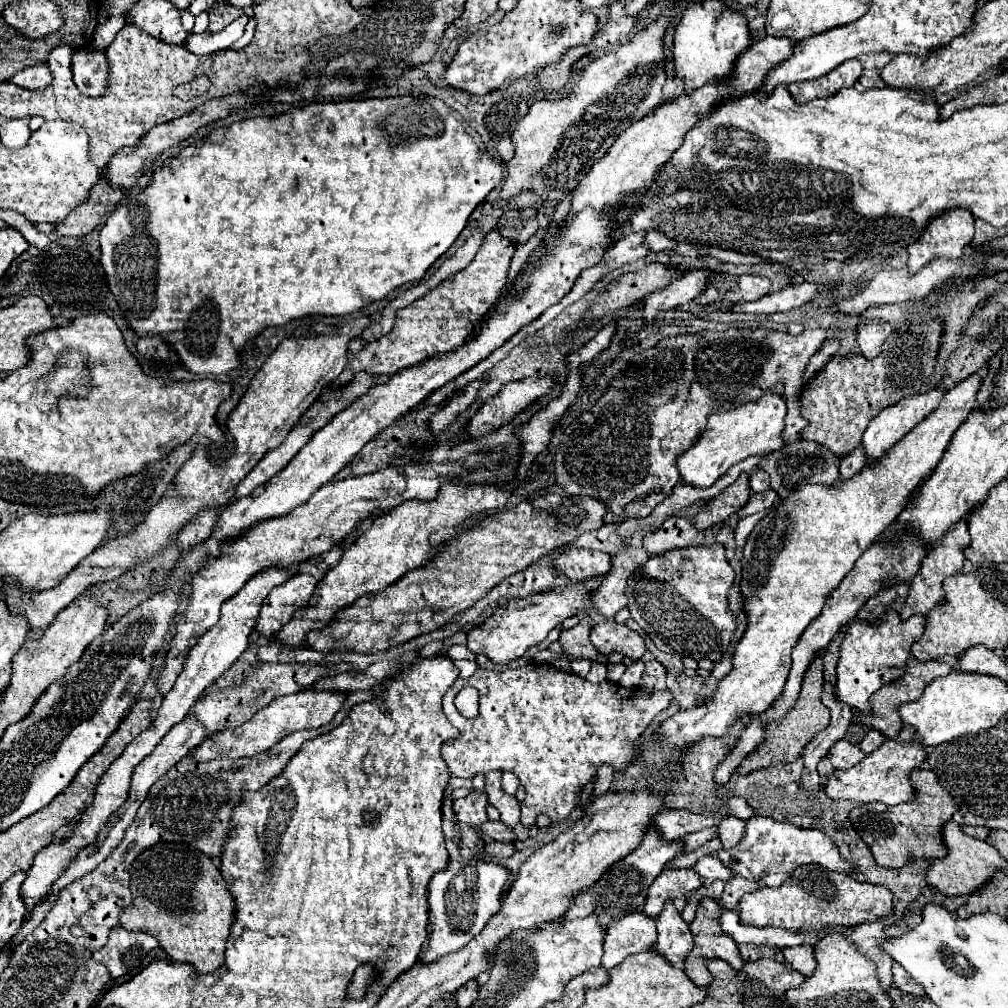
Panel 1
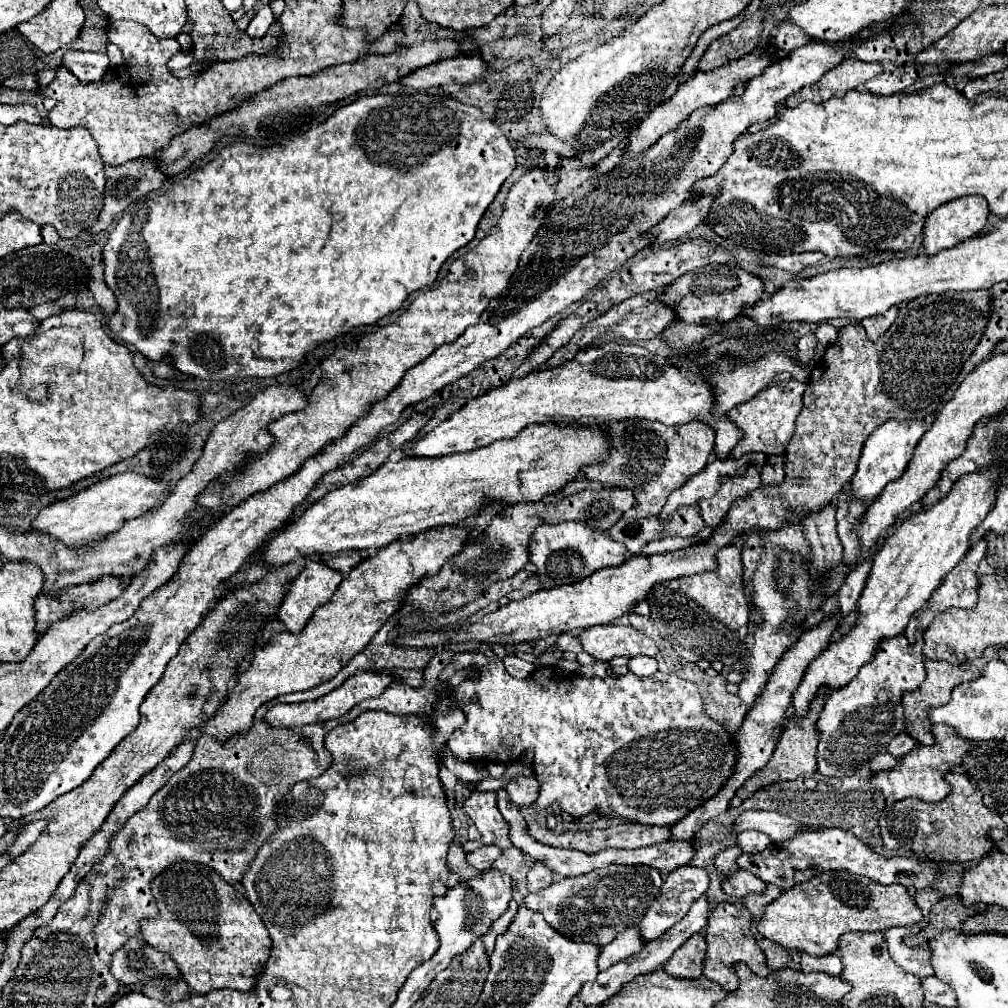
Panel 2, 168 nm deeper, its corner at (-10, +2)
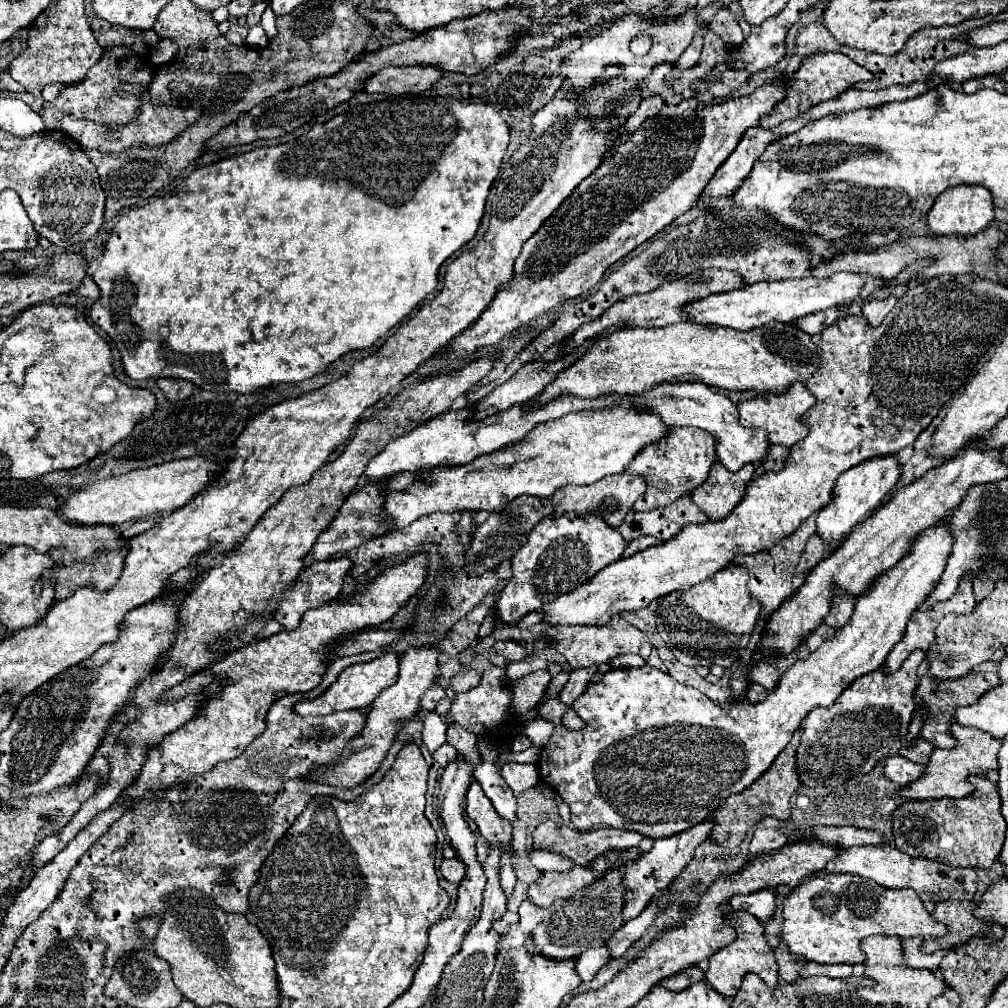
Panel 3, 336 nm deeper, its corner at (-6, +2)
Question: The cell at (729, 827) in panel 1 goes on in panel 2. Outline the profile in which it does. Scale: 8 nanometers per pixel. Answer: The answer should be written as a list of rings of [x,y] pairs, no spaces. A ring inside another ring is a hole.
[[[748,830],[748,832],[742,832],[742,834],[738,836],[738,846],[740,846],[744,852],[748,852],[748,854],[762,852],[762,850],[766,850],[770,844],[772,844],[772,840],[770,840],[766,834],[758,832],[758,830]]]

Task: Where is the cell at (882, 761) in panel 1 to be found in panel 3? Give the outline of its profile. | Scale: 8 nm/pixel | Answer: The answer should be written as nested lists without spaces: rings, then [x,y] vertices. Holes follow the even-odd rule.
[[[952,724],[948,730],[956,738],[956,746],[950,750],[940,750],[934,748],[930,754],[930,760],[924,766],[924,774],[902,786],[898,790],[900,798],[912,798],[912,800],[934,800],[934,798],[964,798],[972,794],[972,784],[966,780],[972,774],[982,774],[990,768],[998,768],[998,750],[1000,750],[1000,740],[994,740],[990,734],[984,734],[980,730],[964,728],[960,724]]]

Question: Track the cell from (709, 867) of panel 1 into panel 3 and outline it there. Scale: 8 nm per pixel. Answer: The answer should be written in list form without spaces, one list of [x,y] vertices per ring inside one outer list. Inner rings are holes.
[[[756,890],[752,894],[736,894],[730,898],[732,910],[746,910],[754,914],[760,922],[768,922],[776,902],[774,902],[774,892],[772,890]]]

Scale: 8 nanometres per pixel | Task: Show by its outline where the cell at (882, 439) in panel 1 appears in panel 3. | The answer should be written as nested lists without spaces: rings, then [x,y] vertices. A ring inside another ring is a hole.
[[[888,454],[888,456],[882,456],[882,458],[870,458],[870,460],[860,462],[860,466],[854,466],[852,470],[846,470],[836,480],[830,504],[824,506],[824,510],[818,512],[818,518],[816,518],[818,534],[826,542],[842,540],[858,522],[868,518],[884,502],[886,494],[900,480],[900,474],[902,474],[902,468],[898,466],[896,454]]]

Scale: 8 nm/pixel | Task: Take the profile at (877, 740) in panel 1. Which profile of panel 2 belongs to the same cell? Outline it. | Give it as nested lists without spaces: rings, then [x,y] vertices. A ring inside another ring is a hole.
[[[902,732],[902,734],[898,734],[898,738],[894,738],[894,740],[890,742],[890,746],[888,746],[888,752],[900,758],[900,756],[908,754],[910,750],[914,750],[916,746],[918,746],[918,742],[916,742],[916,740],[912,740],[912,738],[910,738],[910,734]]]

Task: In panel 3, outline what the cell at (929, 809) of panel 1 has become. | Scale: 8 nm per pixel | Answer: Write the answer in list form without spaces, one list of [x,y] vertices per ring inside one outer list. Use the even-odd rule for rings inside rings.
[[[972,776],[968,782],[974,786],[974,792],[962,800],[908,800],[898,806],[890,816],[896,848],[914,858],[922,856],[950,866],[990,868],[1000,856],[1006,832],[998,788],[984,776]]]

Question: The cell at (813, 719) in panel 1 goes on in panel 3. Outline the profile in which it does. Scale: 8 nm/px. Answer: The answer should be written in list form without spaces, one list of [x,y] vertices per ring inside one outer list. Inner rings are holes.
[[[800,732],[790,740],[790,744],[776,756],[772,766],[752,786],[748,786],[740,794],[732,794],[732,798],[728,798],[728,802],[724,802],[724,806],[714,812],[714,828],[710,834],[710,838],[714,842],[718,842],[720,846],[726,846],[726,848],[736,848],[744,840],[746,832],[758,820],[762,820],[762,816],[776,816],[778,820],[790,820],[788,800],[790,800],[792,792],[800,790],[800,786],[802,786],[798,770],[796,770],[796,750],[800,746],[798,736],[800,736]]]

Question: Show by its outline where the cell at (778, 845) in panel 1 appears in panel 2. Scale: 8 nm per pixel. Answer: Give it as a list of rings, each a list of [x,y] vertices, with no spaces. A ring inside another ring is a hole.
[[[820,828],[814,832],[800,832],[788,842],[776,842],[768,846],[760,854],[742,854],[738,858],[738,866],[746,872],[752,872],[762,882],[776,884],[784,890],[828,870],[848,870],[858,876],[868,876],[880,884],[902,884],[906,888],[922,890],[922,888],[930,888],[936,880],[936,872],[942,870],[934,862],[918,860],[916,856],[884,858],[878,852],[874,852],[870,846],[866,846],[862,840],[858,840],[852,832],[840,828]]]

